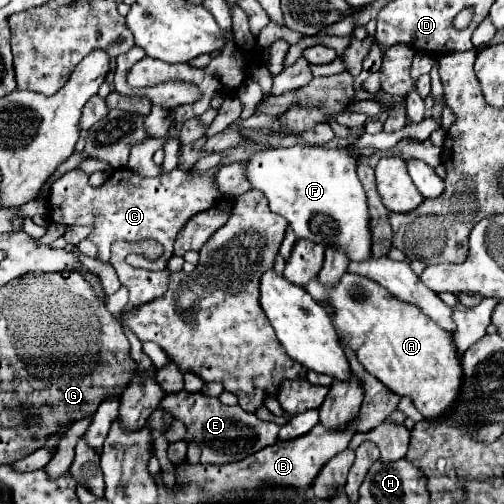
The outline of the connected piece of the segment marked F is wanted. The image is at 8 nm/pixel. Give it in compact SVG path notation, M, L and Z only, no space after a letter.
M296 145L296 147L276 147L258 151L246 165L246 177L254 189L262 191L268 201L270 209L292 223L292 231L296 239L308 239L332 249L342 251L350 261L366 261L372 257L372 231L370 231L370 213L368 201L362 183L356 175L354 157L350 157L350 147L310 147L310 145Z

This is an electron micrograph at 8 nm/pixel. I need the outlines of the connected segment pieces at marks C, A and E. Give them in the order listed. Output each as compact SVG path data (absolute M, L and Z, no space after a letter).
M74 169L60 177L48 195L48 219L60 225L94 225L96 229L88 239L98 247L98 261L110 263L112 241L142 241L156 239L164 245L164 255L158 261L148 261L142 255L128 255L126 263L136 269L160 271L168 267L168 259L174 255L174 239L178 231L198 213L208 211L222 197L214 185L212 175L190 175L184 169L174 169L160 177L142 177L130 169L116 169L102 187L92 187L84 171Z
M346 273L336 287L320 285L318 279L314 279L306 285L306 291L318 303L330 297L330 305L334 307L332 323L336 331L342 333L342 345L354 349L366 371L380 379L390 391L400 397L410 397L424 419L436 421L454 409L464 377L462 359L452 335L438 329L420 309L390 297L376 281L354 273Z
M174 393L166 395L158 409L170 413L174 419L182 421L186 425L186 443L196 443L202 451L200 463L208 465L224 465L224 463L236 463L246 459L248 455L274 445L278 441L278 429L280 425L272 421L262 421L252 413L246 413L240 405L228 407L218 401L218 397L208 397L204 393Z

